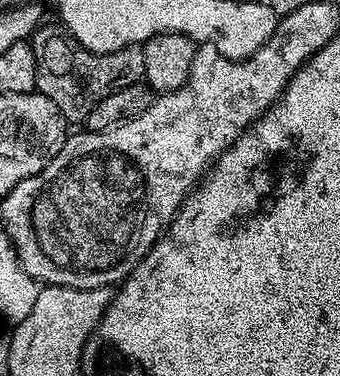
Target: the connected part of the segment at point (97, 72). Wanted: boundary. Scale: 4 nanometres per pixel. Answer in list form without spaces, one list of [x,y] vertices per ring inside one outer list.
[[[58,24],[46,25],[36,29],[30,38],[33,55],[37,59],[35,88],[53,99],[53,103],[57,103],[67,122],[86,122],[96,101],[121,87],[137,85],[143,81],[145,55],[140,46],[130,45],[112,53],[91,53],[78,45]]]

